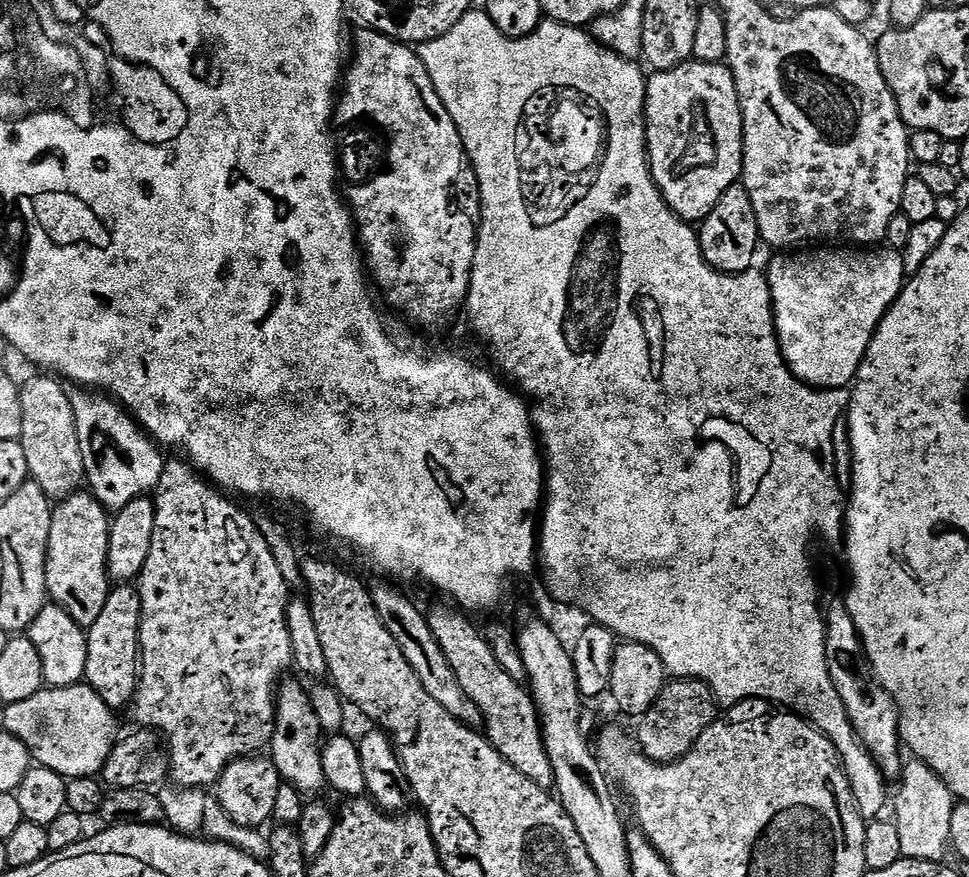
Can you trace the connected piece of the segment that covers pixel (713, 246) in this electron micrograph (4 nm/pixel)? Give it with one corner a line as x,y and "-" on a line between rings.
737,182
718,198
718,206
710,210
708,217
699,225
700,249
706,262
717,272
746,272
756,260
756,247
761,247
758,218
750,202
750,194
742,182

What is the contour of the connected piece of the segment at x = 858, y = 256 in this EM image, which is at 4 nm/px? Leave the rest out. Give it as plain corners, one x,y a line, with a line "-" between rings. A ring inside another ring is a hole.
832,246
817,247
820,248
817,252
796,250
791,254
773,255
776,257
773,258
772,265
766,268
780,352
784,355
788,369
802,383
817,390
848,388
855,381
862,366
862,358
882,318
888,313
906,283
904,260
900,257
903,255
895,248
880,246
875,250
857,250
852,246
828,247

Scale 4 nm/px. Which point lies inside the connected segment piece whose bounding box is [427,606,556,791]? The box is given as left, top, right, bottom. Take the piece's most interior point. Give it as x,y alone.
509,715

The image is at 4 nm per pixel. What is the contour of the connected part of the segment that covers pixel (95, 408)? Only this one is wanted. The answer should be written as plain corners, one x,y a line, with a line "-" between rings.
74,386
69,389
68,397
71,409
74,411
75,430
78,431
78,444
82,452
85,481
89,491
99,503
109,511
117,512
132,500
155,491
158,480
162,476
166,458
160,454
159,445
141,428
135,417
115,399
100,392

